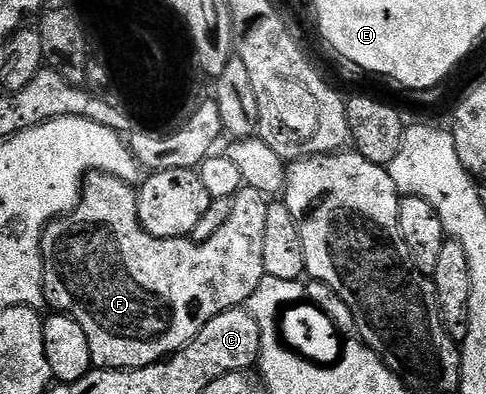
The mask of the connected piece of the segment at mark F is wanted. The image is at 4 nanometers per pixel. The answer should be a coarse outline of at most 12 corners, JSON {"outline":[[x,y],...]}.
{"outline":[[89,173],[44,230],[44,301],[97,370],[137,370],[243,307],[269,199],[155,238]]}

